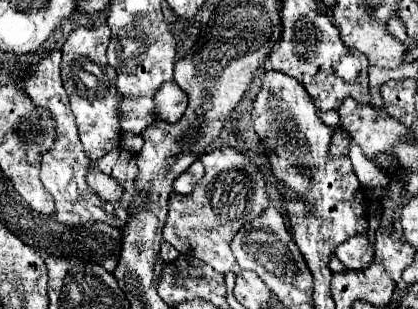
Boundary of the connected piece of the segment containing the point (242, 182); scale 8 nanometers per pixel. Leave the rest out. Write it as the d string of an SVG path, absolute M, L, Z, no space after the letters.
M221 146L205 152L201 158L201 164L205 166L205 176L195 184L193 192L189 196L181 196L171 192L169 198L169 212L167 212L167 222L163 226L163 240L169 242L177 252L203 258L207 264L221 273L231 271L233 267L233 252L229 248L235 232L251 222L253 216L259 216L267 206L269 206L269 192L267 192L267 178L265 174L251 164L251 158L243 152L239 152L233 146Z

